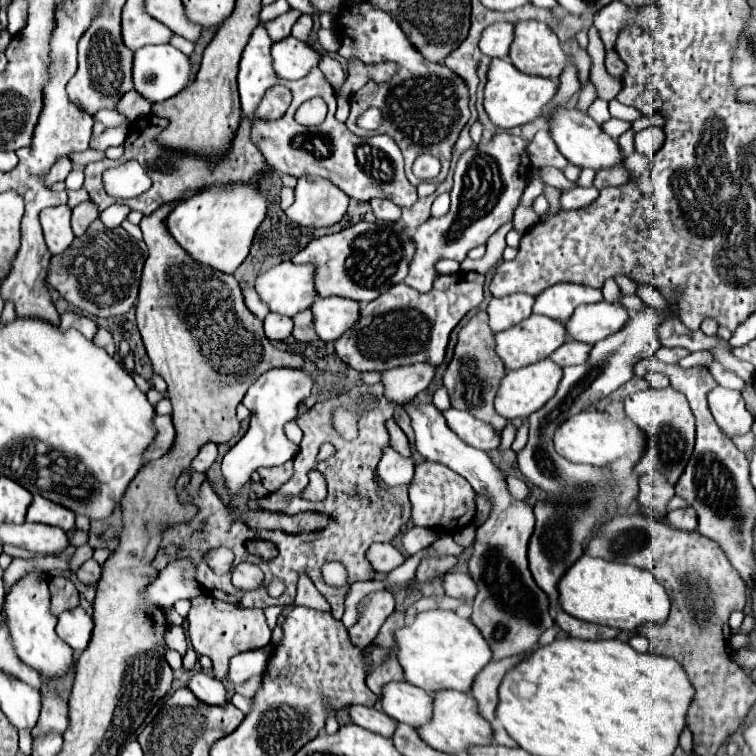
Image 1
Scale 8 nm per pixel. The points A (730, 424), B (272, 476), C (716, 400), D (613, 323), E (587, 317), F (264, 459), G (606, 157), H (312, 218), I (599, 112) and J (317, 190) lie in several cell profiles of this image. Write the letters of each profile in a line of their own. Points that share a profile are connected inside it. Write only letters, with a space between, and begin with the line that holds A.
A C
B
D E
F
G
H J
I

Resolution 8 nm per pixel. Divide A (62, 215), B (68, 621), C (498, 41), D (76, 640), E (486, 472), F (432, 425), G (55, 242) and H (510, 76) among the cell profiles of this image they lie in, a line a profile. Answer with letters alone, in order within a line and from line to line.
A G
B D
C
E F
H

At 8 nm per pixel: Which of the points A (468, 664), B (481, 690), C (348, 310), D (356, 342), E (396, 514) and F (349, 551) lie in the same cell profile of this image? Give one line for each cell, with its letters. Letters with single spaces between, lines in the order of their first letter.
A
B
C
D
E F

